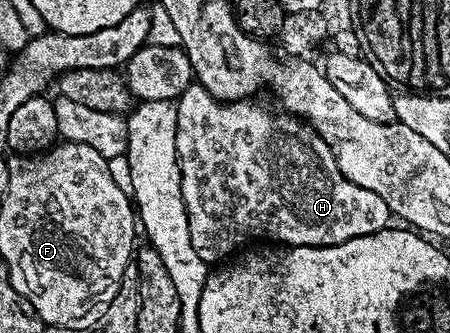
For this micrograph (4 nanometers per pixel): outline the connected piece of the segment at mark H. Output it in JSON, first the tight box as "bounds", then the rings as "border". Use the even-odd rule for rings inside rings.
{"bounds":[175,82,390,266],"border":[[[195,82],[175,101],[176,161],[180,163],[180,185],[182,186],[184,209],[188,215],[188,225],[190,226],[190,242],[194,242],[194,250],[198,250],[198,258],[202,258],[204,263],[209,266],[215,265],[217,262],[231,257],[241,246],[247,245],[249,243],[247,240],[251,236],[269,236],[272,239],[269,241],[279,242],[281,245],[294,248],[298,246],[328,248],[331,244],[341,244],[350,238],[374,234],[375,232],[380,232],[383,228],[389,227],[390,213],[386,202],[382,198],[378,198],[378,194],[374,190],[366,190],[362,186],[350,182],[344,176],[344,170],[337,162],[336,155],[332,153],[328,143],[316,133],[315,128],[308,121],[301,120],[299,116],[293,116],[283,110],[271,112],[270,109],[263,108],[260,104],[252,103],[256,102],[251,99],[221,102],[221,100],[211,96],[204,87]]]}

